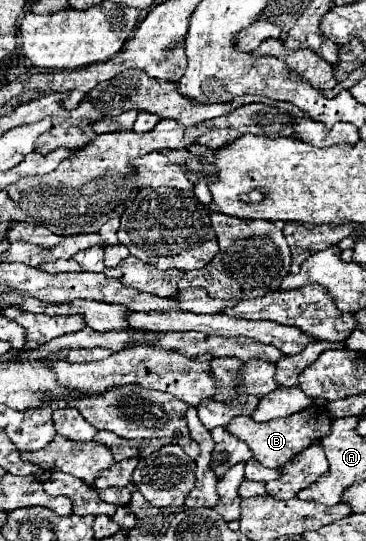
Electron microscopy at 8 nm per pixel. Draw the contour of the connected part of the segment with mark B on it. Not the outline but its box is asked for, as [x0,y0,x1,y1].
[227,405,333,469]

